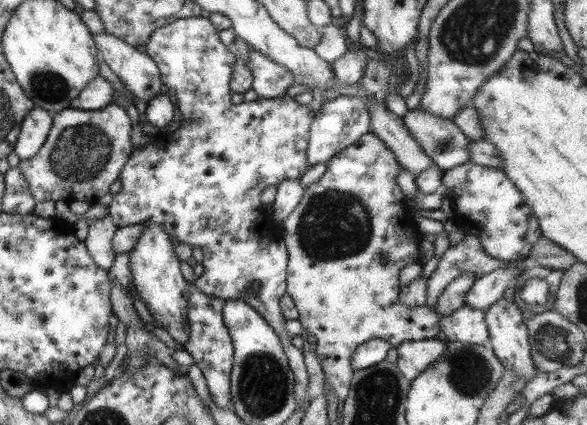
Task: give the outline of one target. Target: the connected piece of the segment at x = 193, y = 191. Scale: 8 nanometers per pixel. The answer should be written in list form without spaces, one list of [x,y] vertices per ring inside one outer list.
[[[191,17],[186,19],[179,19],[170,24],[165,24],[160,28],[152,31],[149,36],[149,41],[144,44],[146,54],[154,61],[160,72],[160,83],[162,86],[168,88],[168,92],[172,91],[177,97],[176,108],[179,109],[181,114],[181,123],[179,127],[172,132],[170,137],[166,140],[158,141],[154,144],[146,144],[140,148],[132,148],[128,162],[122,167],[119,174],[121,187],[119,192],[113,195],[111,203],[108,207],[107,217],[110,221],[117,226],[117,228],[128,226],[132,224],[142,224],[150,221],[160,226],[168,236],[176,236],[179,243],[196,246],[200,248],[203,254],[202,274],[195,281],[196,291],[203,292],[206,296],[216,297],[220,300],[243,300],[252,310],[255,310],[275,332],[275,335],[280,341],[283,353],[286,355],[289,369],[293,374],[293,392],[295,394],[295,401],[297,404],[296,409],[306,408],[307,401],[307,372],[305,369],[305,362],[303,361],[303,351],[292,345],[290,342],[292,337],[285,329],[285,318],[282,316],[279,300],[285,294],[285,278],[287,267],[287,250],[285,244],[282,242],[280,233],[275,233],[273,230],[274,222],[268,214],[262,211],[260,204],[260,193],[266,186],[278,186],[284,180],[299,180],[300,176],[307,170],[307,154],[306,149],[309,139],[309,126],[312,122],[314,112],[310,111],[310,106],[302,106],[298,104],[292,97],[284,94],[276,98],[261,99],[254,101],[242,101],[238,104],[230,102],[231,91],[229,88],[229,81],[233,70],[234,55],[231,49],[225,47],[218,36],[218,29],[210,23],[206,18]]]

